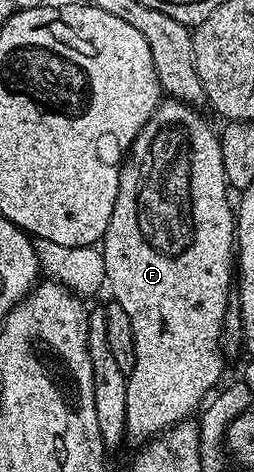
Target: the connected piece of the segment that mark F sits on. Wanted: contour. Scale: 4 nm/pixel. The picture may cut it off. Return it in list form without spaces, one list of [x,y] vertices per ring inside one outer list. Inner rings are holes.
[[[160,101],[153,116],[149,116],[149,120],[136,136],[135,143],[127,151],[123,164],[119,168],[119,187],[117,188],[117,200],[113,204],[113,216],[109,216],[109,230],[105,231],[101,239],[105,282],[108,287],[111,285],[110,297],[118,306],[125,308],[125,312],[129,316],[129,324],[133,324],[135,363],[131,373],[127,375],[127,391],[125,392],[125,424],[128,439],[150,440],[156,434],[168,430],[170,426],[188,421],[192,417],[191,413],[196,409],[195,414],[204,405],[208,395],[220,385],[220,383],[218,384],[219,377],[223,374],[223,361],[225,361],[222,344],[223,321],[229,309],[227,301],[230,298],[232,301],[233,298],[233,255],[237,250],[237,214],[233,209],[233,202],[227,199],[229,185],[222,163],[220,135],[216,128],[214,130],[199,114],[202,113],[196,107],[186,106],[183,102]]]

